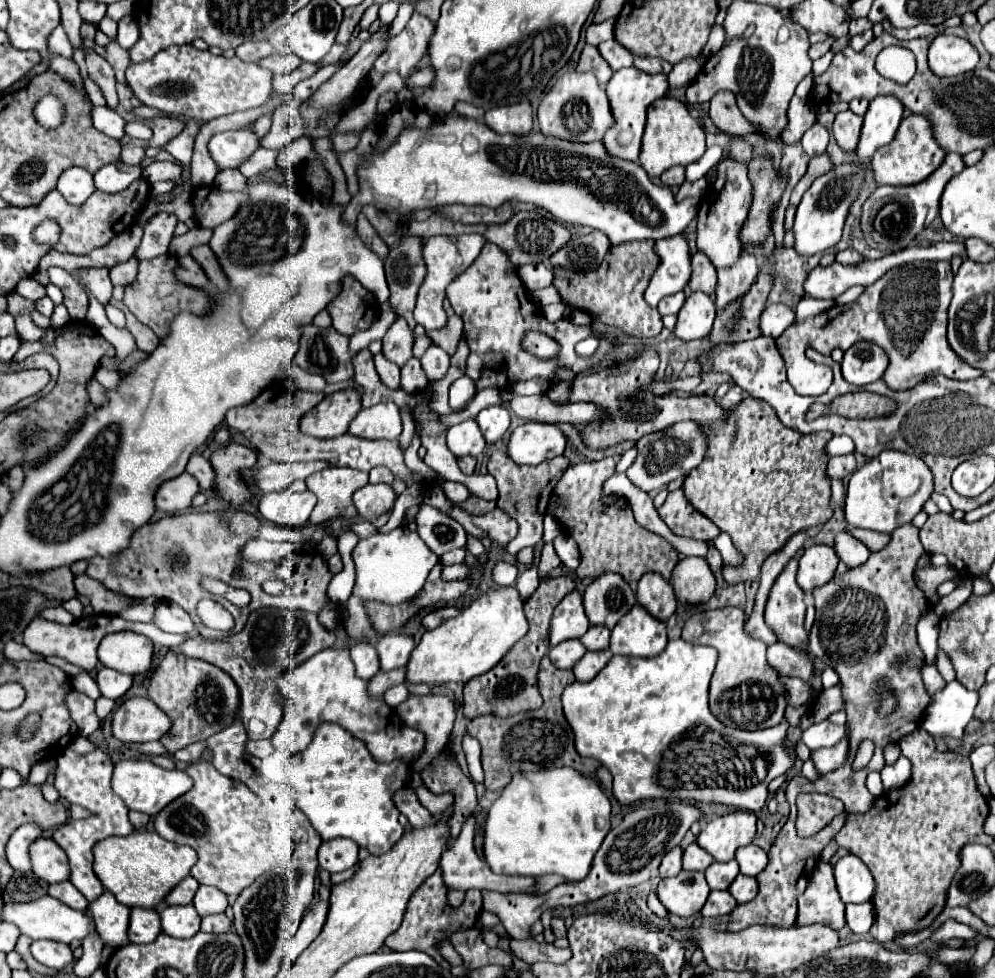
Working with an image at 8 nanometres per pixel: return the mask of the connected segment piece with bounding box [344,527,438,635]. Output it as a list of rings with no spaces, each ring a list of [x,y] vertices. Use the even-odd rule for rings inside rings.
[[[396,527],[386,535],[372,535],[360,539],[352,551],[352,559],[356,563],[356,585],[352,597],[346,603],[350,617],[344,629],[348,633],[360,633],[360,635],[362,633],[376,635],[376,631],[366,621],[368,615],[362,605],[366,599],[376,599],[382,603],[395,603],[395,605],[410,600],[422,589],[430,569],[438,563],[438,557],[426,547],[426,543],[418,537],[418,533],[410,531],[408,527]]]

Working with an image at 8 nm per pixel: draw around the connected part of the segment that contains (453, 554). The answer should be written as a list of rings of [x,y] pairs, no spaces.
[[[456,549],[456,551],[448,551],[446,555],[440,557],[440,563],[442,565],[454,565],[454,563],[462,563],[466,557],[466,549]]]

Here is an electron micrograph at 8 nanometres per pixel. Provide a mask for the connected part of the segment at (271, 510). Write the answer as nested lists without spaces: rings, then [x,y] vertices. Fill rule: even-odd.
[[[286,489],[286,491],[262,495],[260,515],[276,525],[300,529],[302,525],[306,525],[314,505],[316,505],[316,495],[312,491],[294,493]]]

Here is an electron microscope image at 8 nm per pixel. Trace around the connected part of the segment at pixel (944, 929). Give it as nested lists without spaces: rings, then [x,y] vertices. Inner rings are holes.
[[[950,919],[950,921],[946,921],[946,923],[932,935],[932,941],[934,941],[936,945],[942,945],[942,943],[946,943],[948,939],[958,938],[968,941],[976,935],[977,932],[973,930],[972,927],[962,925],[962,923],[956,923],[956,921]]]

